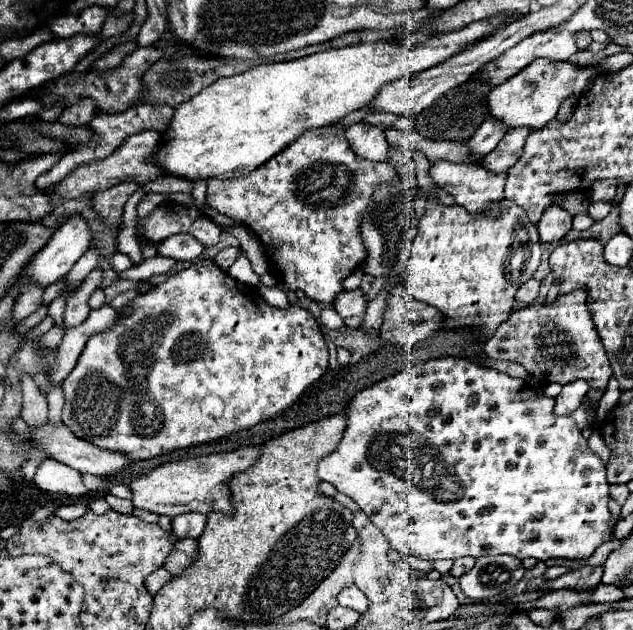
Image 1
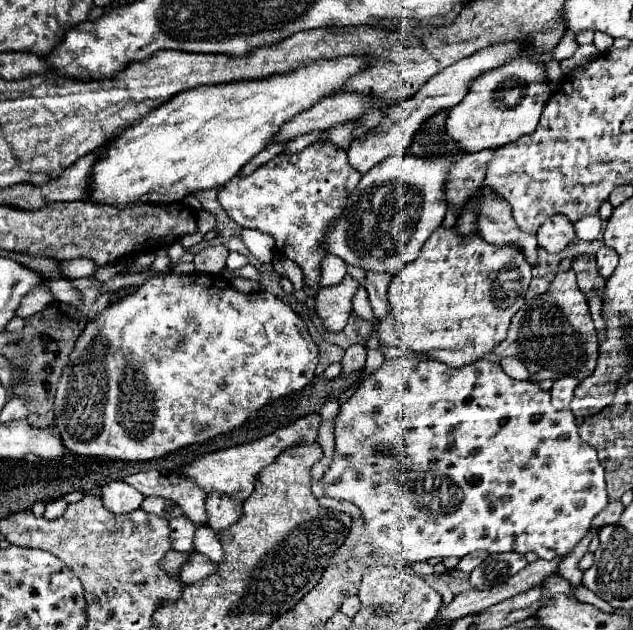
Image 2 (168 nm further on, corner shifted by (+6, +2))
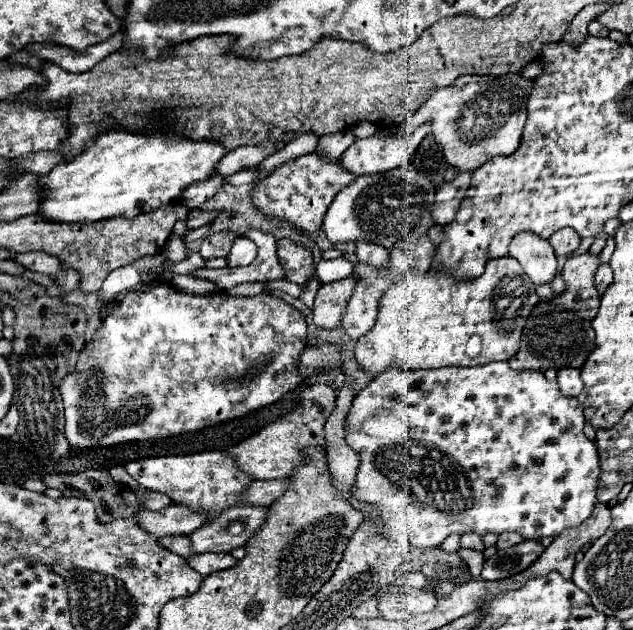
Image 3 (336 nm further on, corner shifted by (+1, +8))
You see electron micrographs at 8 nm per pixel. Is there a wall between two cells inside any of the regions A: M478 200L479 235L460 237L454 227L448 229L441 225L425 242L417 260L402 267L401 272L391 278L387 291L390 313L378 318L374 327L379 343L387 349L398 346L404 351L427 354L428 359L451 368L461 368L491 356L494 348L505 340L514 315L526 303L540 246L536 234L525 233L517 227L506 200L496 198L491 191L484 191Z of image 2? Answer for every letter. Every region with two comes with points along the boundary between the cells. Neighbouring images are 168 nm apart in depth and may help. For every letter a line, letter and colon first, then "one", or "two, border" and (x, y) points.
A: two, border (479, 235), (494, 245), (514, 245), (524, 255), (526, 262), (531, 268)

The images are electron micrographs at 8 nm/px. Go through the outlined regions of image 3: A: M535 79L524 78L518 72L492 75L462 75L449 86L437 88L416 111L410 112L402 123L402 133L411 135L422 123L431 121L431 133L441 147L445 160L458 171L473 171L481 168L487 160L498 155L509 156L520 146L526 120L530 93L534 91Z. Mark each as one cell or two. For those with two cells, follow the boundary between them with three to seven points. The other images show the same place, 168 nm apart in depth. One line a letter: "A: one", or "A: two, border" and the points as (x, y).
A: one

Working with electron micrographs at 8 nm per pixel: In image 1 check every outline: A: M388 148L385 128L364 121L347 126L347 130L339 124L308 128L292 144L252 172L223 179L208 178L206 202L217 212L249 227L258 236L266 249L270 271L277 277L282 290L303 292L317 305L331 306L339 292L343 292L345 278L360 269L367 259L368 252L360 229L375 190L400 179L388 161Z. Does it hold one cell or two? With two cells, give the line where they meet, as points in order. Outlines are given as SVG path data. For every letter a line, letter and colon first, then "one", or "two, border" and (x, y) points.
A: two, border (345, 130), (344, 134), (347, 142), (356, 154), (366, 159), (387, 161)

